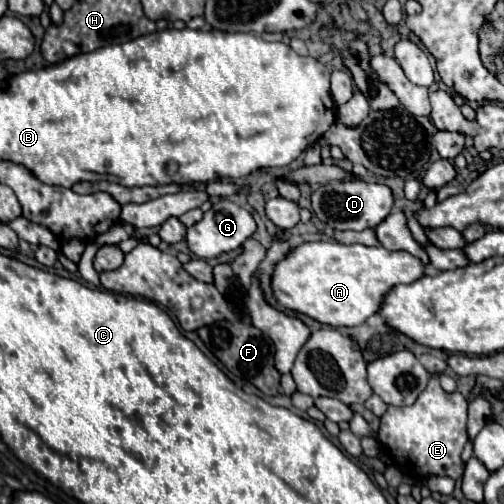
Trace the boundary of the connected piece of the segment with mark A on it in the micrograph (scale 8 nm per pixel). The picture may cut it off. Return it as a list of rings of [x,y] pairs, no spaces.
[[[314,241],[298,245],[276,265],[272,287],[276,301],[292,311],[306,313],[324,325],[356,327],[380,311],[392,287],[414,283],[424,277],[424,269],[426,265],[408,251]]]

